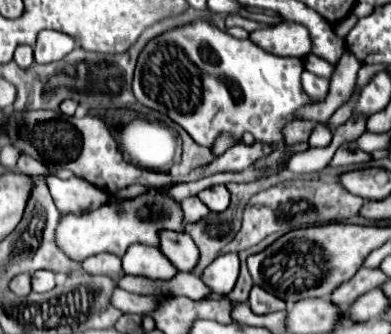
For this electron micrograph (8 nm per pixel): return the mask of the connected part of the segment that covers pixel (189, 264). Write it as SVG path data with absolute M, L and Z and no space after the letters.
M158 231L158 249L170 259L178 271L192 271L198 263L198 249L192 237L184 231Z

